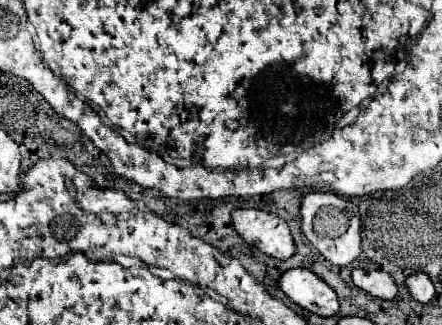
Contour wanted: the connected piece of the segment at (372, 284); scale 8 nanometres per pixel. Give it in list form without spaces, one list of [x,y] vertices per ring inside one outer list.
[[[353,270],[351,280],[357,288],[363,292],[381,298],[381,300],[393,300],[397,296],[397,286],[393,282],[393,276],[389,276],[383,270]]]

